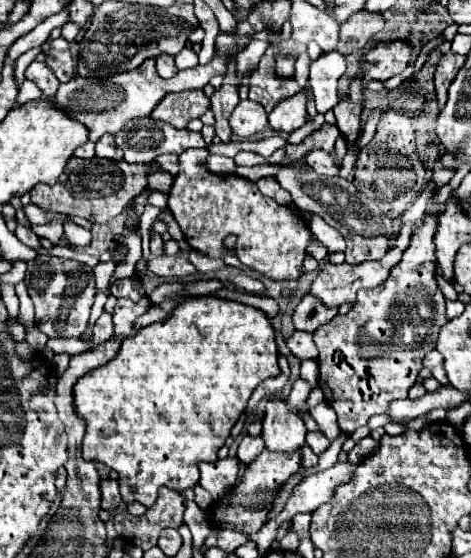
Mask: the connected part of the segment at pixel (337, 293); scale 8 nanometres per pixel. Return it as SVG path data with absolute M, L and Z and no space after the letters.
M413 222L406 223L401 231L400 238L398 238L398 246L396 248L392 248L392 250L388 250L388 254L382 258L382 260L376 260L376 262L362 262L360 266L350 266L350 264L324 264L322 268L320 268L320 274L314 278L314 282L310 284L310 290L308 290L308 294L312 294L318 302L322 302L326 308L338 308L338 306L342 306L344 302L352 302L352 304L356 304L356 300L354 300L354 296L356 296L356 292L360 290L360 288L376 288L376 286L380 286L386 278L388 278L388 274L390 274L390 268L392 266L396 266L396 262L400 262L400 258L402 258L402 252L408 248L408 240L410 240L410 234L412 234L412 226Z

